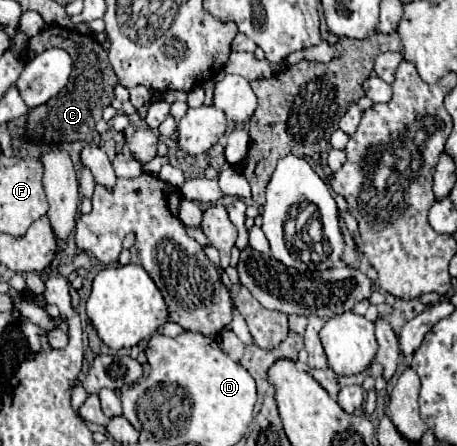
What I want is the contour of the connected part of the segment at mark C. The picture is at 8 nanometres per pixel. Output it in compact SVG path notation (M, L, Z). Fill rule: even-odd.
M48 27L36 37L28 39L26 51L42 51L48 47L62 47L70 51L74 59L74 71L72 79L54 99L48 103L30 109L28 121L24 127L24 139L28 143L72 143L72 141L86 141L92 145L98 145L100 133L94 129L96 121L102 117L102 111L106 105L112 103L114 97L114 85L118 83L114 69L108 61L108 51L94 39L86 37L72 29L60 29L60 27Z

